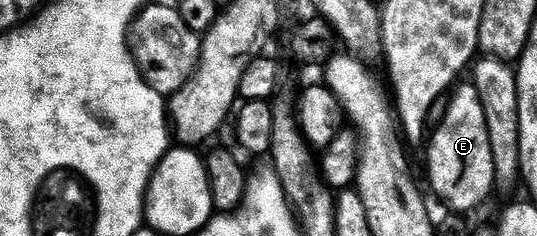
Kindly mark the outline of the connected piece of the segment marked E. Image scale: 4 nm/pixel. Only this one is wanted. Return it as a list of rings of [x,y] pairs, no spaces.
[[[473,83],[460,85],[449,94],[448,111],[433,130],[434,138],[431,136],[428,141],[430,185],[434,188],[435,195],[447,205],[447,210],[459,215],[469,215],[468,213],[480,208],[489,199],[490,192],[495,192],[496,186],[492,146],[489,143],[488,125],[480,95]]]

